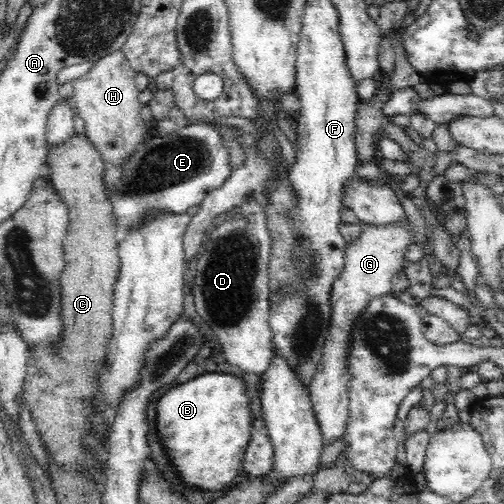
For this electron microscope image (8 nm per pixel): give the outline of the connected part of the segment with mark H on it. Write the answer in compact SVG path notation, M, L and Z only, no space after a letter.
M117 50L95 61L80 78L71 80L73 86L73 102L76 113L84 121L86 137L101 154L102 160L107 164L124 166L124 161L138 150L138 146L144 143L148 132L147 125L141 117L142 104L138 100L139 91L136 89L136 71L130 66L126 55Z

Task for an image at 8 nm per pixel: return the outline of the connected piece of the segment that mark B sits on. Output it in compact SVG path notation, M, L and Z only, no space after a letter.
M223 370L196 376L160 398L156 432L186 487L195 492L218 492L244 472L242 461L253 423L246 391L240 374Z

